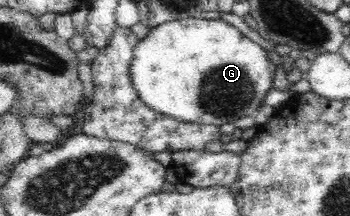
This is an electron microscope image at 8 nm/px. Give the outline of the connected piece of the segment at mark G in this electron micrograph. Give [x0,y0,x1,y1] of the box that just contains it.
[130,17,274,126]

